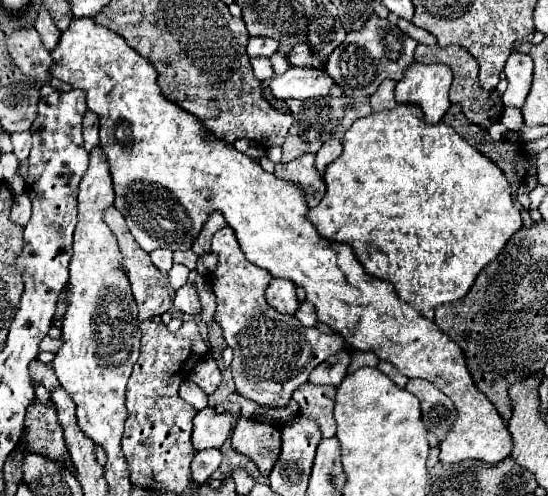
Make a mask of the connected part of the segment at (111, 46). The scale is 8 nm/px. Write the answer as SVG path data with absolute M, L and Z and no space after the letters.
M71 19L69 29L61 33L59 45L51 51L51 57L55 59L55 65L51 67L53 77L73 85L75 89L87 91L87 107L97 113L101 123L99 137L101 149L107 155L111 167L115 207L125 217L129 231L143 251L151 253L153 249L189 249L209 213L219 209L227 225L233 227L245 257L251 263L267 269L271 277L289 279L303 287L307 301L315 305L319 323L325 323L343 335L353 349L373 351L381 361L391 363L405 377L431 381L439 391L451 397L459 409L459 421L451 427L449 437L439 445L441 463L459 463L465 459L499 463L511 457L513 437L493 403L475 387L467 371L463 351L457 347L457 343L453 343L447 333L443 333L433 321L425 319L409 303L397 299L391 283L367 275L347 245L323 239L307 219L309 207L303 201L299 185L263 171L263 167L251 157L239 153L235 147L225 145L223 141L215 141L215 137L209 135L193 115L185 113L181 107L163 97L153 65L137 55L137 51L131 49L123 37L97 25L93 19Z

